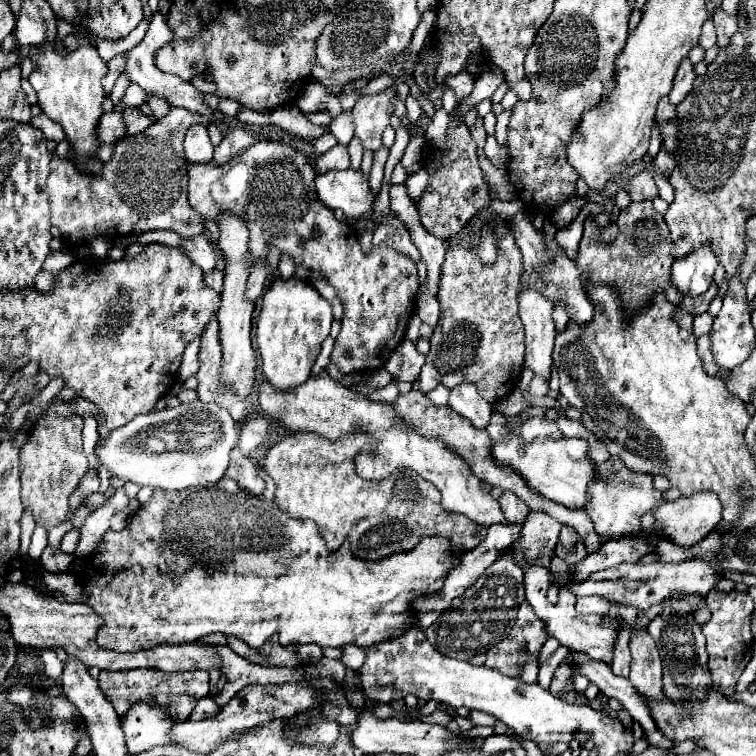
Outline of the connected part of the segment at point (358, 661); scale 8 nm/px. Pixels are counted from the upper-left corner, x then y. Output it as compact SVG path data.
M345 646L343 648L345 656L343 656L343 664L351 670L359 670L361 664L365 662L365 648L359 648L359 646Z

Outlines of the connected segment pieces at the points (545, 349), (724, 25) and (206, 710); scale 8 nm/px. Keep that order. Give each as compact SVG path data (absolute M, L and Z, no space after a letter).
M523 286L519 296L519 314L525 326L525 368L535 374L549 378L551 374L551 352L555 340L555 324L551 318L553 304L545 300L537 290Z
M721 8L713 14L713 24L717 28L717 46L723 48L729 44L731 36L737 32L737 16L725 14Z
M207 696L207 698L203 698L199 704L195 704L195 708L193 708L193 712L191 712L189 720L205 720L205 718L215 716L217 712L219 712L217 704L213 702L213 698L211 698L211 696Z

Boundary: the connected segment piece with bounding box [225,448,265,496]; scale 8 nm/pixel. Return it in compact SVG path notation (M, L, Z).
M239 448L231 450L231 462L225 476L233 478L251 496L263 496L265 482L259 476L257 468L251 464L251 460Z

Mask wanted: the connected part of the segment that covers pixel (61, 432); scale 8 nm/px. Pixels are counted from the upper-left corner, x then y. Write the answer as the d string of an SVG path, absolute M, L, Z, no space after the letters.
M53 400L47 414L43 414L25 446L21 448L21 500L33 514L37 524L53 528L69 518L69 496L87 472L87 456L81 448L83 418L67 418L67 400Z

